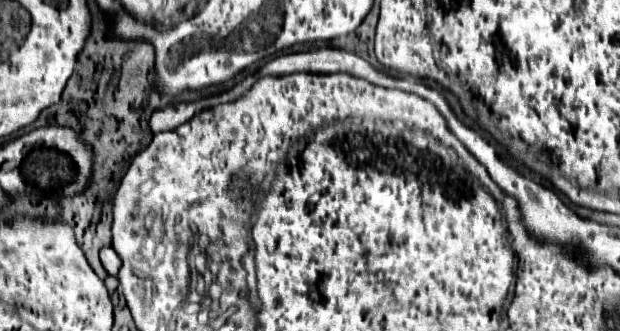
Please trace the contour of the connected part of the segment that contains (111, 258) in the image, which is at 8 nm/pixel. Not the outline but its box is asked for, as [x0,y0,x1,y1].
[100,246,122,276]

